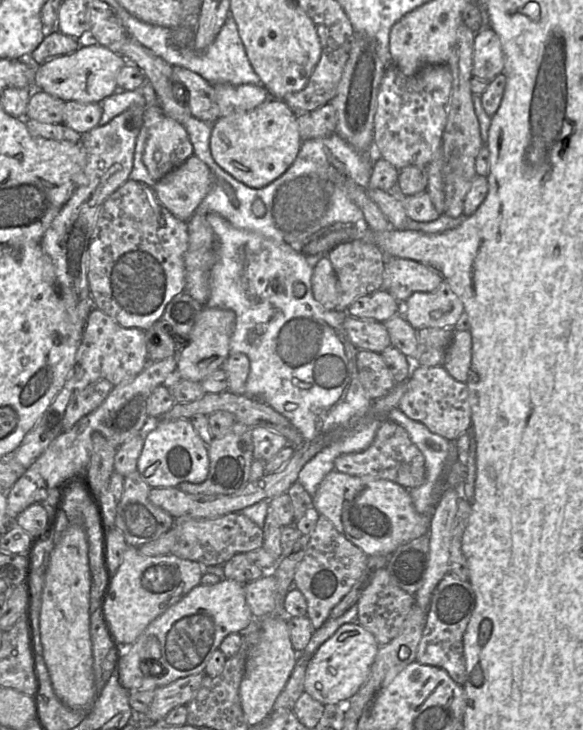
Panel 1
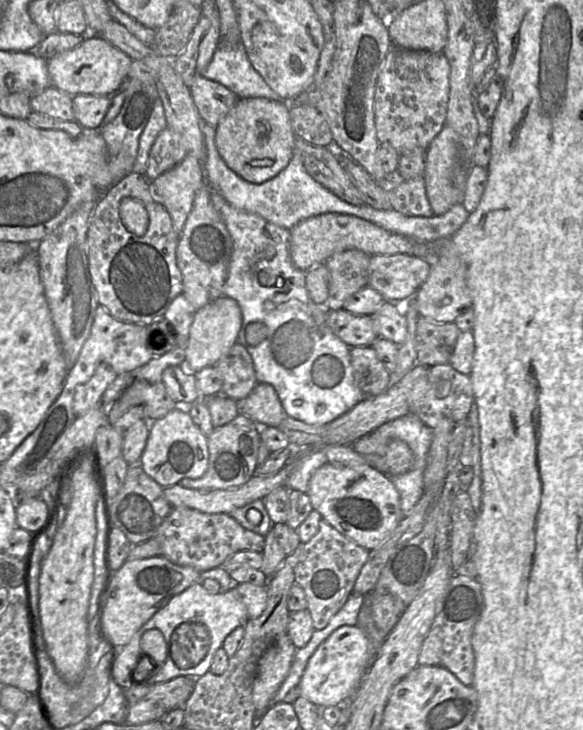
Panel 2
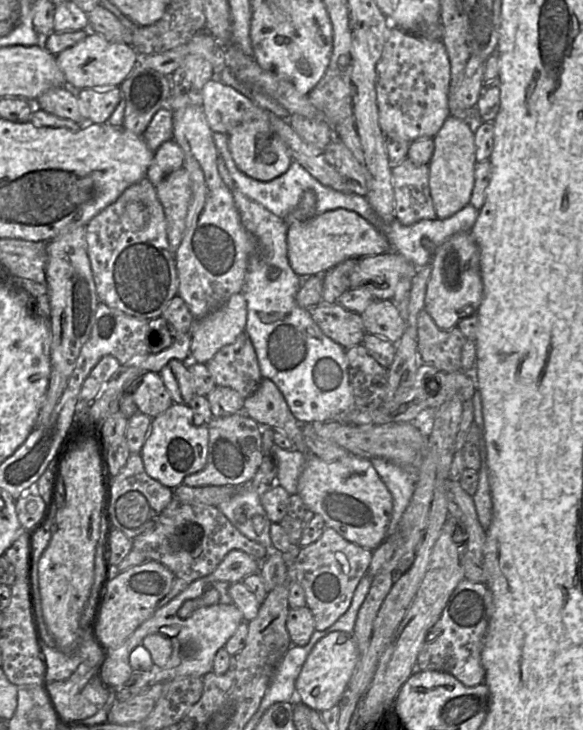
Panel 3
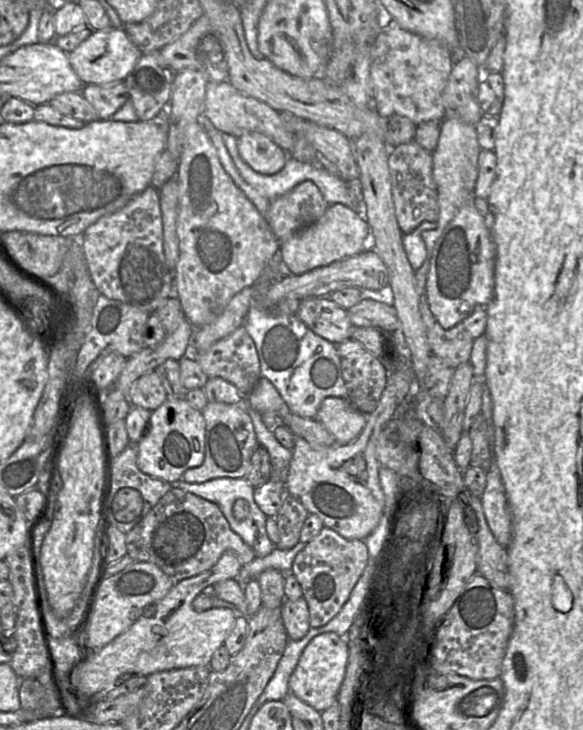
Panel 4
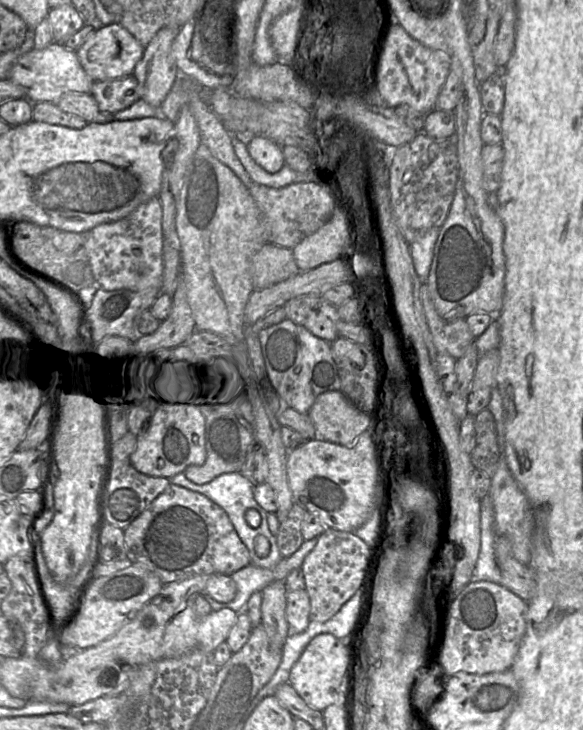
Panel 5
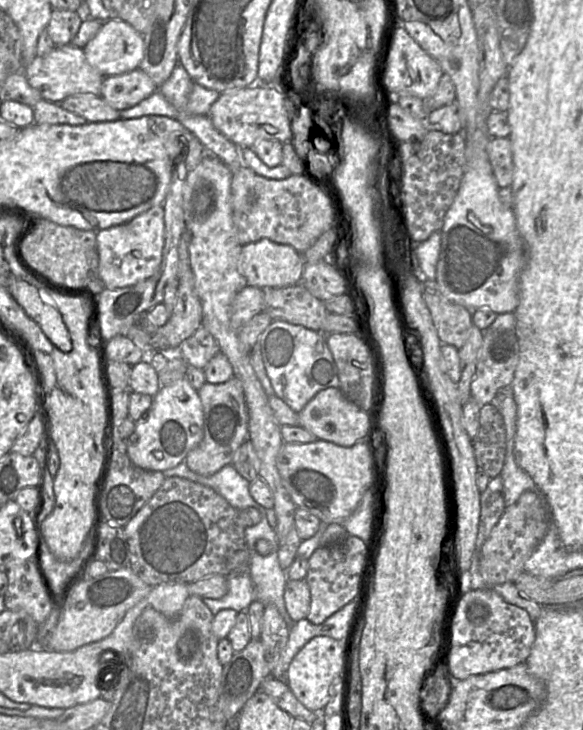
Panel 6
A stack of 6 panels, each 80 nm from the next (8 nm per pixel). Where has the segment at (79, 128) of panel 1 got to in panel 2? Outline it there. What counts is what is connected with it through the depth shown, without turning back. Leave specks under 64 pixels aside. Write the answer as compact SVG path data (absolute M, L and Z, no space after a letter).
M77 94L73 97L75 120L84 129L99 129L111 105L109 95Z

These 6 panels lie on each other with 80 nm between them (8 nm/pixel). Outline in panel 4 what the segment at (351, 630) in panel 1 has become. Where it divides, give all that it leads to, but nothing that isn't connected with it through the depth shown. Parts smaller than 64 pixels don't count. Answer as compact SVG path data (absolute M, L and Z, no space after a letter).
M326 632L314 637L302 652L289 678L290 692L316 711L326 710L337 700L348 657L348 644L335 632Z

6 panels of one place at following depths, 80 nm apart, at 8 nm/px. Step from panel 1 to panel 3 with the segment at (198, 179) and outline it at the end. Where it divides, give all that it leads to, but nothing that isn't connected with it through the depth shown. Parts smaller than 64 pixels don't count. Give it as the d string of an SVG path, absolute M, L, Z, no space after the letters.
M181 167L179 170L168 175L163 181L155 186L155 189L157 198L164 209L170 249L175 254L176 259L176 251L182 241L186 227L186 217L191 198L191 184L187 170L184 167Z

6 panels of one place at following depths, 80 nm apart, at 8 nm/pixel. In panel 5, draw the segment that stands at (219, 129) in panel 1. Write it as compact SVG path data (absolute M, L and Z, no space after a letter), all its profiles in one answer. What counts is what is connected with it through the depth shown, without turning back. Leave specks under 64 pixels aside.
M250 136L246 145L253 160L269 173L278 172L285 164L282 146L266 137Z

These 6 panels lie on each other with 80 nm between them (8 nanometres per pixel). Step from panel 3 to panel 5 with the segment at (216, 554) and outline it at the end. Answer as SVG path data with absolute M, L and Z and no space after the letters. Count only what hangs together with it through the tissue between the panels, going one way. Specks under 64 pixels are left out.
M170 484L124 529L127 559L135 566L158 576L163 584L187 580L200 575L231 576L251 563L247 547L241 541L225 510L201 493Z

